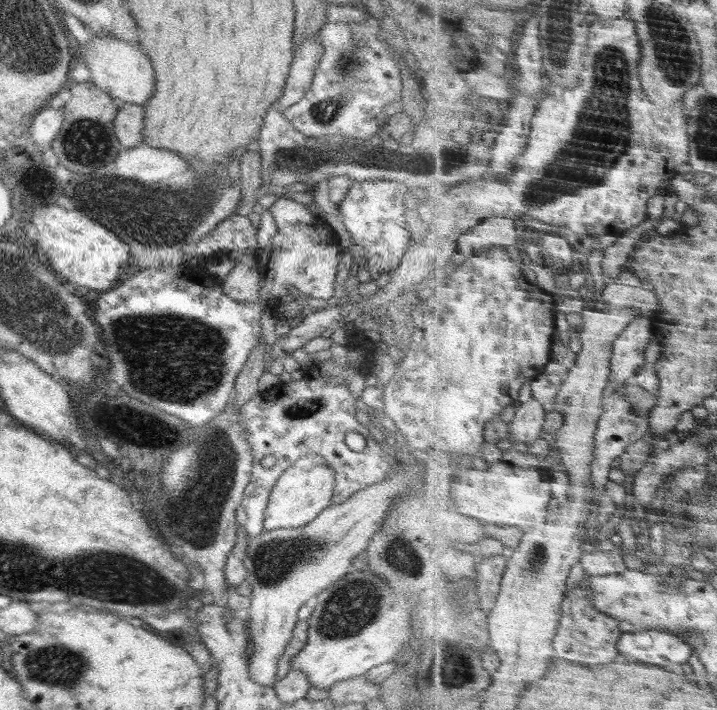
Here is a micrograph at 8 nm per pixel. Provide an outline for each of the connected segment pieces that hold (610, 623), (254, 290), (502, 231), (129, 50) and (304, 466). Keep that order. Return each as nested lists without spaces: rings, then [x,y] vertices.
[[[586,573],[583,581],[580,581],[575,588],[567,590],[559,633],[555,638],[557,656],[583,665],[602,665],[620,661],[622,652],[619,644],[625,633],[620,624],[621,620],[594,605],[592,591],[586,585],[586,577],[590,578],[590,574]]]
[[[257,254],[242,255],[224,277],[224,294],[236,301],[255,301],[260,297],[261,275]]]
[[[490,217],[478,226],[470,229],[465,235],[459,238],[460,260],[472,258],[474,254],[484,251],[486,248],[506,248],[518,242],[516,222],[508,217]]]
[[[91,33],[90,44],[79,48],[76,44],[74,50],[79,49],[90,71],[90,81],[94,81],[102,91],[110,94],[120,103],[144,104],[154,94],[154,70],[152,63],[140,51],[138,45],[133,45],[124,40],[113,37],[98,37]]]
[[[306,454],[292,463],[279,477],[269,496],[265,510],[263,527],[265,530],[276,530],[277,528],[298,528],[314,521],[324,508],[332,504],[332,492],[334,492],[334,469],[326,463],[326,459],[318,454]]]

